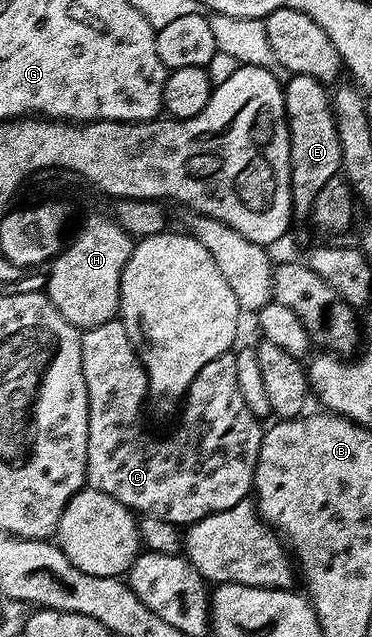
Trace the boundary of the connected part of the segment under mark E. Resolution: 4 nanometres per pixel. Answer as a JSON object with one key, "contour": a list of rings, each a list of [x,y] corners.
{"contour":[[[291,75],[282,89],[286,121],[290,124],[290,205],[295,216],[309,216],[314,209],[316,193],[328,185],[342,169],[340,137],[336,133],[334,110],[330,108],[331,92],[316,77]]]}

